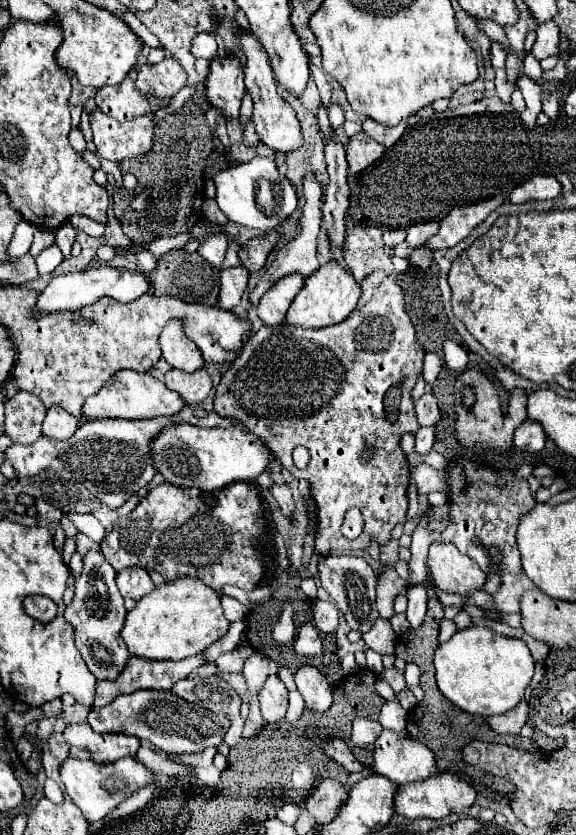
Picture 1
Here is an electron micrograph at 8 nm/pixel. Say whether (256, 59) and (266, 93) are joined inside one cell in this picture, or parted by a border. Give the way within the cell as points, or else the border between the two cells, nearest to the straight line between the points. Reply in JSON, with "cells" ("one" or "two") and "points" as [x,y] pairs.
{"cells":"one","points":[[256,71]]}

